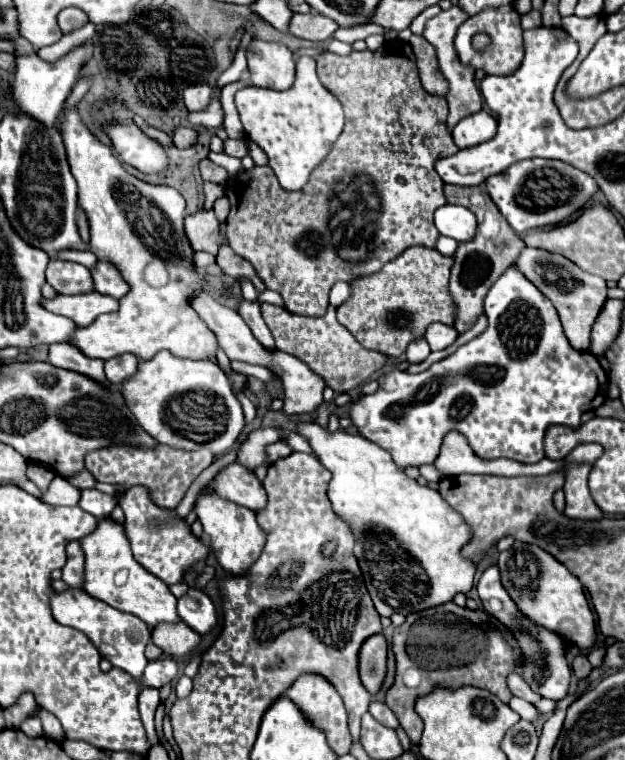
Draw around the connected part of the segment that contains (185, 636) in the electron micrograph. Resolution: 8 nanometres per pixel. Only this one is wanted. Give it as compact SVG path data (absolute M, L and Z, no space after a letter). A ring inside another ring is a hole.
M181 621L155 625L151 631L151 639L169 657L185 657L199 643L199 635L195 631L191 631L187 625L183 625Z

